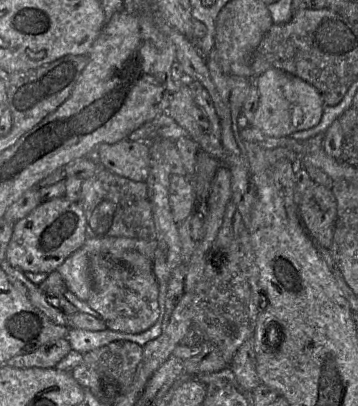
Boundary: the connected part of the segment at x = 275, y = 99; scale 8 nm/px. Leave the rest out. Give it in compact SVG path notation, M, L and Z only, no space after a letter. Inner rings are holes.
M271 68L254 80L260 94L259 106L249 126L260 129L272 137L290 136L292 133L316 126L325 104L321 93L305 80L277 68Z

